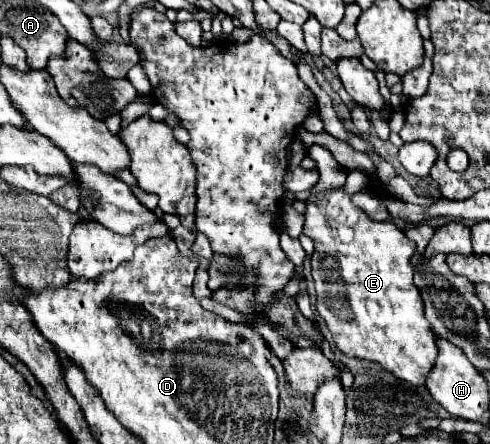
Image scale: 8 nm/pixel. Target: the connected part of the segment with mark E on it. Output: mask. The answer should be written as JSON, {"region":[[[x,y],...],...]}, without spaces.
{"region":[[[343,186],[321,192],[309,200],[303,216],[303,234],[315,242],[311,268],[317,290],[317,312],[331,330],[335,346],[347,356],[379,362],[397,378],[407,380],[413,386],[421,386],[427,370],[431,370],[437,358],[437,346],[435,334],[431,334],[431,328],[423,318],[423,300],[419,298],[419,290],[415,290],[413,284],[413,268],[409,264],[409,256],[415,254],[415,242],[409,240],[395,226],[395,222],[377,222],[369,218],[365,210],[351,202],[351,196]]]}

